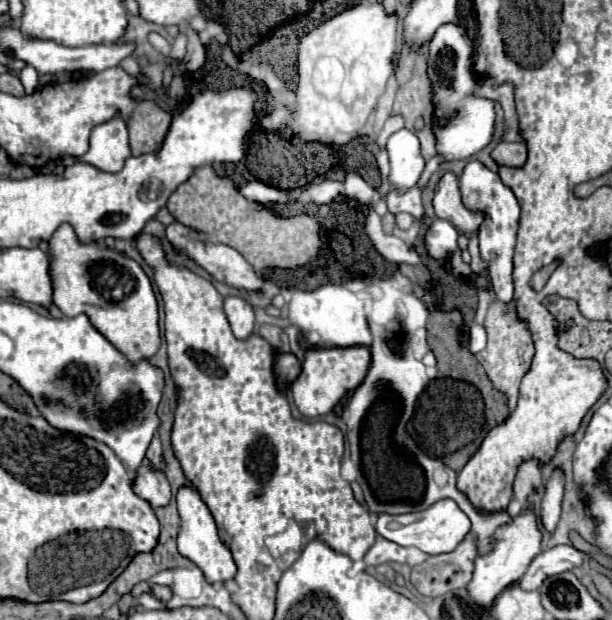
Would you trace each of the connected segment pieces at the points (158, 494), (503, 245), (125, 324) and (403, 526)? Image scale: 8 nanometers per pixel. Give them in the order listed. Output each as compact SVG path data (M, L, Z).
M147 459L137 469L137 477L135 477L133 487L135 487L135 493L141 499L145 499L153 509L155 507L167 507L167 503L171 501L171 487L165 479L165 473L153 471Z
M479 161L467 163L463 175L459 177L459 189L461 189L463 203L465 203L467 209L481 209L487 215L485 223L479 229L479 247L481 247L483 259L489 265L495 297L509 305L513 301L513 279L511 279L511 273L513 273L515 237L517 237L517 227L519 227L519 203L517 203L513 191L507 185L503 185L499 175L489 171Z
M69 223L57 227L47 245L53 305L65 317L87 313L91 323L131 361L153 357L161 344L159 311L151 281L141 265L117 249L111 251L105 241L81 243Z
M439 499L431 507L427 507L427 511L415 511L403 515L377 515L375 531L383 539L393 541L401 547L417 547L427 555L439 555L439 553L451 553L465 539L465 535L471 531L471 521L453 499Z

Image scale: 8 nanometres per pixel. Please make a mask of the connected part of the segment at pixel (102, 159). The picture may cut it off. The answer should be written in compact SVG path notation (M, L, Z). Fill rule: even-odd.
M115 115L113 119L93 127L89 151L76 159L81 163L93 165L101 171L115 173L123 167L129 155L131 151L129 151L127 123L121 115Z

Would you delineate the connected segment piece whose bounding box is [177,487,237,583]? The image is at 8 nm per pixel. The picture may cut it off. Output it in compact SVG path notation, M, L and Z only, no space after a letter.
M179 487L177 491L177 507L179 507L179 517L181 517L181 531L179 531L179 553L191 559L205 575L209 583L217 581L231 581L235 577L235 561L229 553L229 549L221 543L215 527L215 519L209 511L209 507L203 503L199 491L195 487Z

